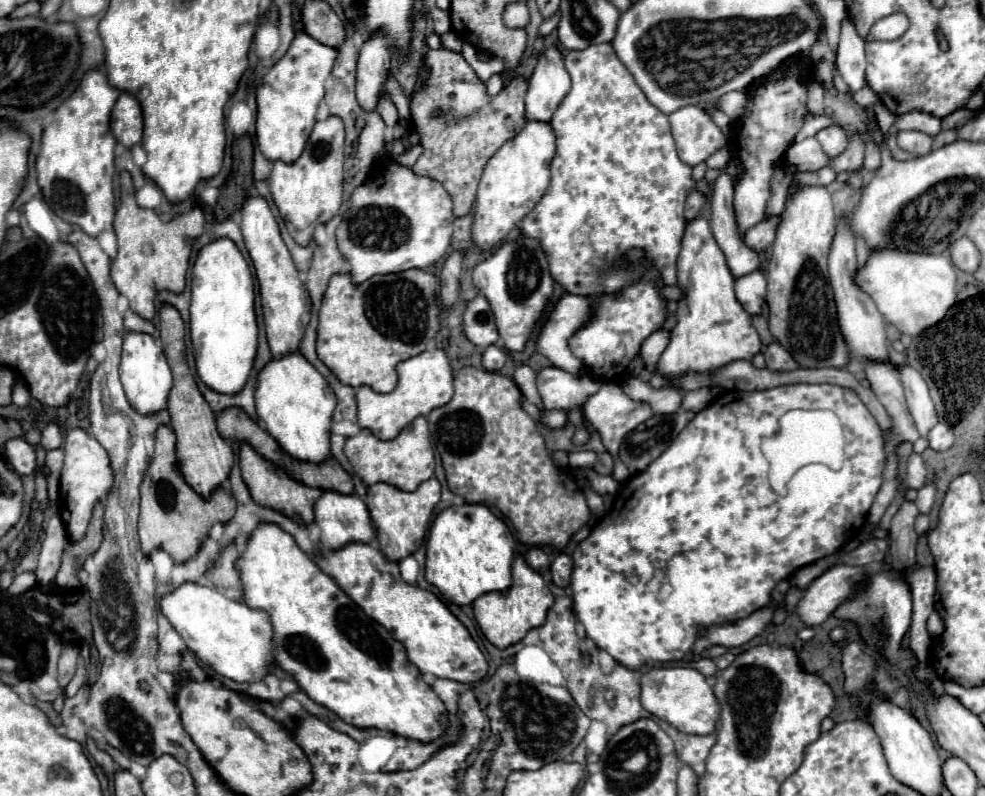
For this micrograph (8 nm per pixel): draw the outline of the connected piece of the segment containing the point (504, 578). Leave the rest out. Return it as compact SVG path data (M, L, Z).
M465 503L441 511L429 531L425 579L439 589L439 593L463 607L477 597L491 591L505 591L511 585L511 561L514 543L507 525L479 503Z

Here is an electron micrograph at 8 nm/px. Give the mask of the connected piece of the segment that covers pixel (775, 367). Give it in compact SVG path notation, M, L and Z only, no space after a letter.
M771 343L763 349L765 355L765 363L767 369L771 371L793 371L797 369L797 361L791 357L791 353L787 349L783 349L779 343Z

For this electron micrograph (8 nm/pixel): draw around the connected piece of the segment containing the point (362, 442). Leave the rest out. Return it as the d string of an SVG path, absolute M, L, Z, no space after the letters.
M417 417L409 427L405 427L399 437L391 441L377 439L371 431L361 429L355 437L345 443L345 455L353 465L353 471L363 479L363 483L391 483L403 491L415 491L419 483L427 481L435 471L435 453L429 439L429 425L425 417Z

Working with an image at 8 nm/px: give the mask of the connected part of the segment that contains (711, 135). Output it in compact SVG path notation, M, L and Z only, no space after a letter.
M697 105L675 111L671 117L671 131L681 161L695 167L711 153L725 147L727 137L713 123L713 119Z

